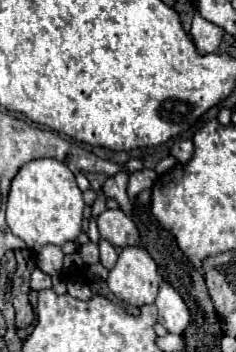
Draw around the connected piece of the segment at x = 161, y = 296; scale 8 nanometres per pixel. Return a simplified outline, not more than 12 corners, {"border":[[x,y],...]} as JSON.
{"border":[[168,281],[160,285],[158,323],[182,333],[190,321],[184,297]]}

